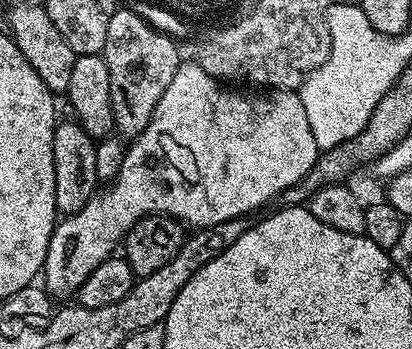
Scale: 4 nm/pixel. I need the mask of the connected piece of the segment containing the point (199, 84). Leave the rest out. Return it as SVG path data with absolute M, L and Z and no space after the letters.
M183 61L176 68L176 76L172 76L172 84L168 84L164 96L160 96L160 104L156 104L156 112L152 112L152 120L148 120L148 128L144 128L144 132L140 132L133 139L134 143L126 146L126 155L120 164L120 168L116 171L112 181L103 185L94 195L86 201L75 214L67 214L55 225L52 232L52 240L48 240L48 256L42 265L41 277L46 278L44 281L44 289L55 299L61 300L69 296L77 295L80 284L92 276L92 272L96 272L96 268L100 268L100 264L104 264L104 260L108 260L119 249L120 243L125 239L126 233L138 223L140 218L146 218L150 214L165 214L167 218L176 218L179 222L190 228L201 228L203 226L215 226L216 224L224 224L228 220L236 220L253 215L253 210L261 208L265 202L277 199L286 189L294 186L297 182L308 176L308 172L316 164L320 153L316 144L316 136L312 136L312 124L308 124L308 112L304 112L304 104L300 100L300 96L293 90L270 90L269 92L254 92L250 94L241 94L241 89L227 88L217 78L208 76L208 72L204 72L204 68L198 66L197 61Z

